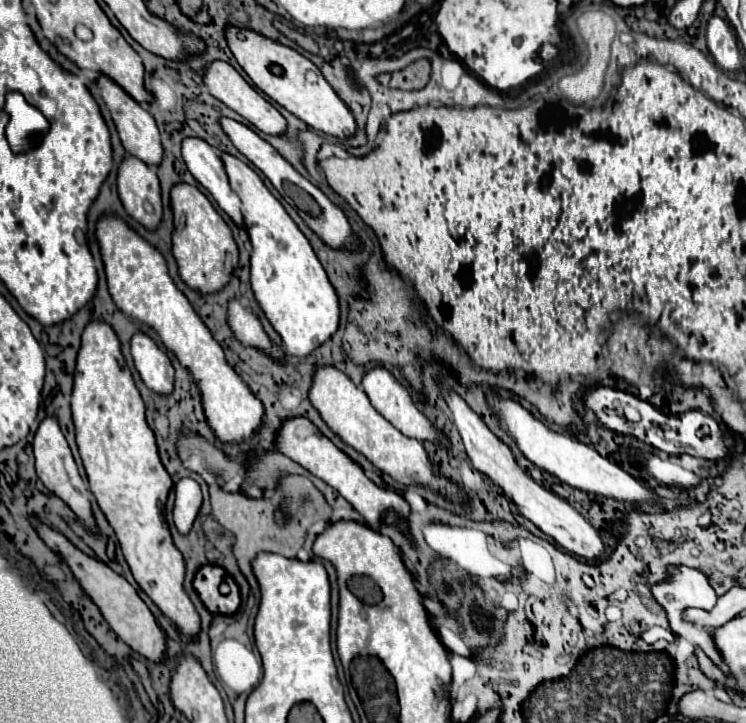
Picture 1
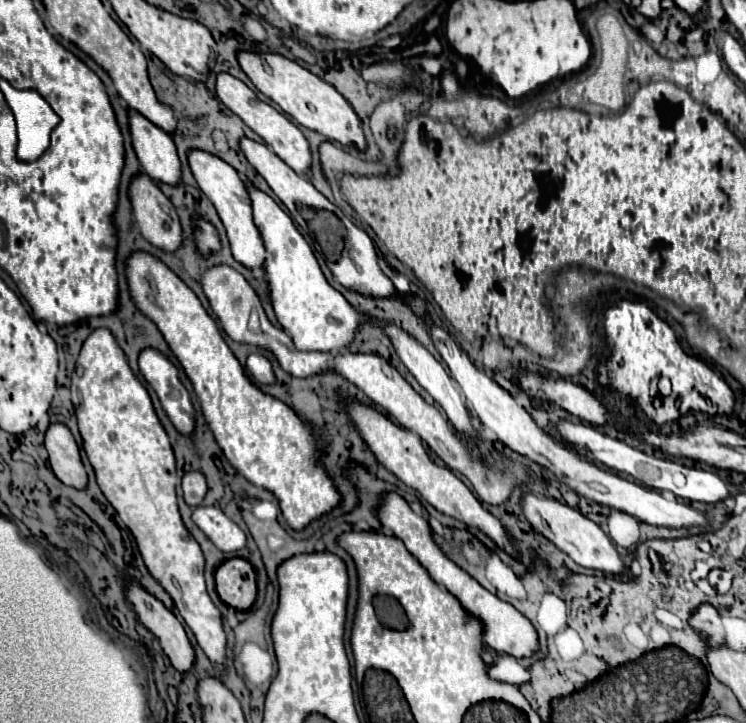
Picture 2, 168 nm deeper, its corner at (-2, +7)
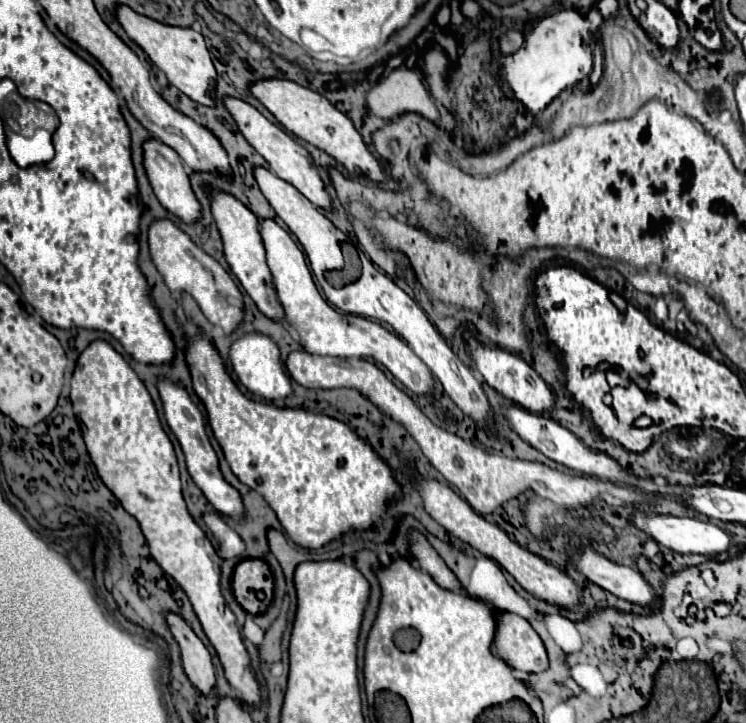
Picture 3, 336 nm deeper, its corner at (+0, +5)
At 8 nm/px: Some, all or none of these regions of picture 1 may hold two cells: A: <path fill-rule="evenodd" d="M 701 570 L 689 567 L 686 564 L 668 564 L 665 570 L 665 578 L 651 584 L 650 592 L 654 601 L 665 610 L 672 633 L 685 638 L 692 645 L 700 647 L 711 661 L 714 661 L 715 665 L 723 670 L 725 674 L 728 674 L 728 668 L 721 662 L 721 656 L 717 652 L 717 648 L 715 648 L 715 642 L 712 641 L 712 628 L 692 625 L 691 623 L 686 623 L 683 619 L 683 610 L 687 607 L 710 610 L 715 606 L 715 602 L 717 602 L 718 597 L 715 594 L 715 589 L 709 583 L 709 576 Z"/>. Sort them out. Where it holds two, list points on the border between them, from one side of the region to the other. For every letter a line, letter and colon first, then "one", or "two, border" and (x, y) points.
A: one

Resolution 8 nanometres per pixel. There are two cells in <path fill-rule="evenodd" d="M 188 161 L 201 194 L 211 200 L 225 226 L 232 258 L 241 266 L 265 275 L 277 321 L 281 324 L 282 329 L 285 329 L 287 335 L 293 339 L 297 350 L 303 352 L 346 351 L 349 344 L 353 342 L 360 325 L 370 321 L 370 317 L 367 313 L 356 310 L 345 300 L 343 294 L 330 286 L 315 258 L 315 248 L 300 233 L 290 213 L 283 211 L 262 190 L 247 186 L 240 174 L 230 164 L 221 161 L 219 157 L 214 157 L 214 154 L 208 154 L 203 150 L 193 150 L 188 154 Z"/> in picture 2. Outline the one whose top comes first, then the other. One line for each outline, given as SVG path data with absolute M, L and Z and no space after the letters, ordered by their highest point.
M193 150L188 154L188 161L201 194L211 200L223 226L225 226L232 258L249 270L262 273L264 271L266 250L261 233L254 224L251 197L247 184L244 183L240 174L230 164L221 161L219 157L214 157L214 154L208 154L203 150Z
M248 186L254 224L261 233L266 259L264 271L270 290L272 306L282 329L293 339L297 350L303 352L346 351L360 325L370 321L367 313L356 310L343 294L325 279L315 258L315 248L300 233L300 229L275 201L262 190Z

